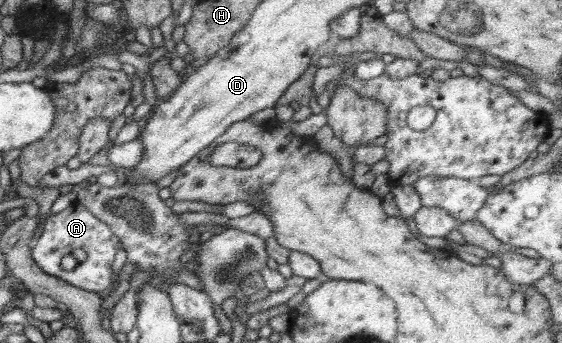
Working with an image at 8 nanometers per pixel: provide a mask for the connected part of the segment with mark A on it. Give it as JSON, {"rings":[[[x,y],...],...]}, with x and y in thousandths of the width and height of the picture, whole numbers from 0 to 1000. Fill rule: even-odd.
{"rings":[[[133,589],[84,636],[78,673],[57,723],[55,752],[89,805],[101,805],[139,840],[174,854],[187,840],[196,840],[199,828],[199,770],[210,720],[215,720],[210,697],[189,650],[174,641],[151,601]],[[135,726],[153,732],[157,752],[139,767],[128,790],[110,784],[110,752]]]}

